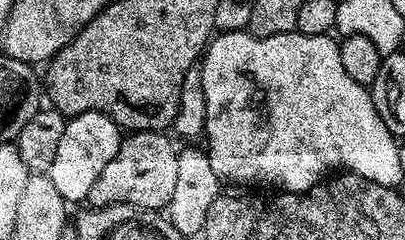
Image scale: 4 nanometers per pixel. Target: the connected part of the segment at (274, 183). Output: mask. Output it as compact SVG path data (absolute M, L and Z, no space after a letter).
M248 30L224 31L216 34L207 44L207 50L201 56L201 66L198 68L198 86L203 88L205 97L205 152L213 170L220 181L227 179L231 183L251 183L256 179L263 189L282 189L289 191L308 191L316 183L323 182L332 173L350 173L360 175L369 181L380 181L379 173L379 135L381 124L377 117L377 109L371 100L368 88L363 87L349 73L345 73L345 65L341 65L339 43L331 35L301 35L292 33L258 39Z

